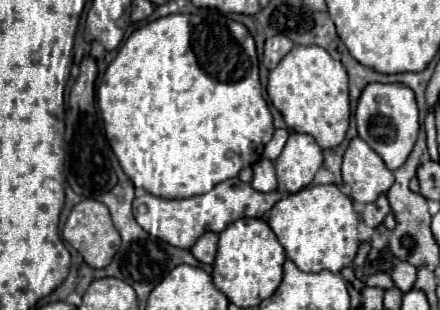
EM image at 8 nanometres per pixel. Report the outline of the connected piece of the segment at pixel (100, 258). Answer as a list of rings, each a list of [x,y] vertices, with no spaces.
[[[85,198],[81,200],[69,214],[65,226],[63,226],[63,238],[85,258],[85,262],[93,268],[105,268],[109,266],[113,254],[119,250],[121,246],[121,236],[117,232],[117,228],[111,222],[111,214],[107,210],[105,204],[101,204],[99,200],[93,198]]]

